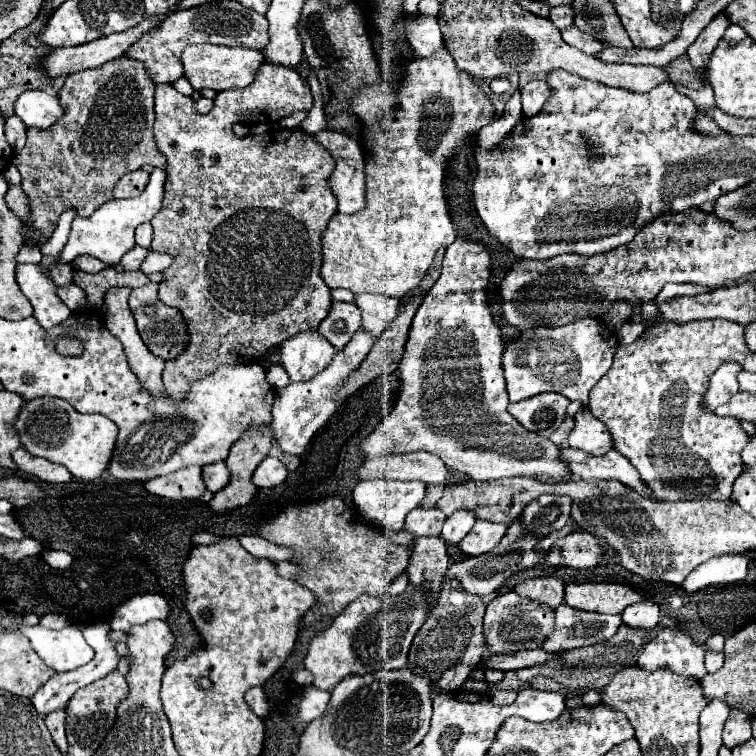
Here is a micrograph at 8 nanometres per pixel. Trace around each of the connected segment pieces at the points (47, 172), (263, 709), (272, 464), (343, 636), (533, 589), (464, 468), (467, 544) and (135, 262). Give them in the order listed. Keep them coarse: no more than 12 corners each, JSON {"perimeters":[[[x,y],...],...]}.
{"perimeters":[[[147,68],[67,76],[63,118],[11,160],[29,224],[89,216],[165,156]],[[263,686],[245,692],[247,706],[259,716],[269,714]],[[267,456],[253,472],[257,488],[273,488],[287,478],[287,466]],[[431,588],[353,600],[303,664],[331,692],[407,664]],[[553,576],[523,580],[519,596],[551,608],[563,604],[563,582]],[[457,238],[367,456],[467,480],[571,476],[507,412],[493,256]],[[477,520],[459,542],[465,556],[481,556],[501,542],[507,526]],[[141,246],[121,258],[123,270],[139,270],[147,256]]]}

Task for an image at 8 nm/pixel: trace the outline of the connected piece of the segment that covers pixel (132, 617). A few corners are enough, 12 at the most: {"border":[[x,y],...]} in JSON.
{"border":[[137,594],[115,610],[113,630],[165,620],[159,594]]}

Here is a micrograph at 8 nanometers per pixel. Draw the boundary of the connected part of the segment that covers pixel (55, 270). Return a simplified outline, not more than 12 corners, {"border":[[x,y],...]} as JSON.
{"border":[[53,264],[49,268],[55,284],[73,282],[71,264]]}

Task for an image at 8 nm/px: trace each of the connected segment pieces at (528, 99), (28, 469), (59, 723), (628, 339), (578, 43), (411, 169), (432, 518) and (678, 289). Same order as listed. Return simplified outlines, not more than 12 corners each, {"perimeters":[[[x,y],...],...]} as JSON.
{"perimeters":[[[545,80],[521,88],[523,118],[537,114],[551,88]],[[25,448],[11,456],[21,472],[37,480],[71,480],[65,466],[35,458]],[[55,710],[45,718],[57,748],[67,752],[65,716],[67,710]],[[625,322],[619,330],[619,342],[631,344],[643,334],[643,326]],[[575,24],[563,28],[569,46],[585,54],[603,50],[603,44],[581,32]],[[445,48],[367,86],[367,208],[329,288],[401,298],[457,238],[447,160],[495,108]],[[417,506],[403,530],[417,536],[441,534],[447,516],[439,508]],[[667,284],[659,300],[675,296],[695,296],[709,288],[699,284]]]}

